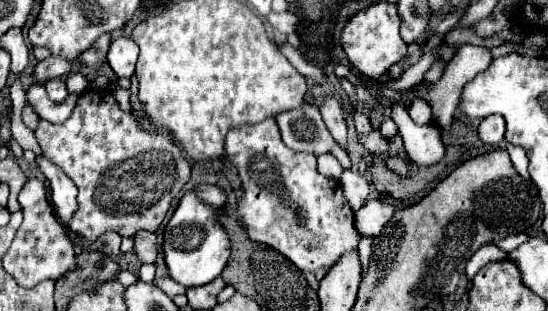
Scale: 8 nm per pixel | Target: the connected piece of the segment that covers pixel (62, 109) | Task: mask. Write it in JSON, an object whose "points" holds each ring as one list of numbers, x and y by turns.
{"points":[[31,83,27,89,27,103,39,117,43,117,49,123,63,123,71,115,75,101,77,97,71,95,65,103,53,103,45,93,43,83]]}

